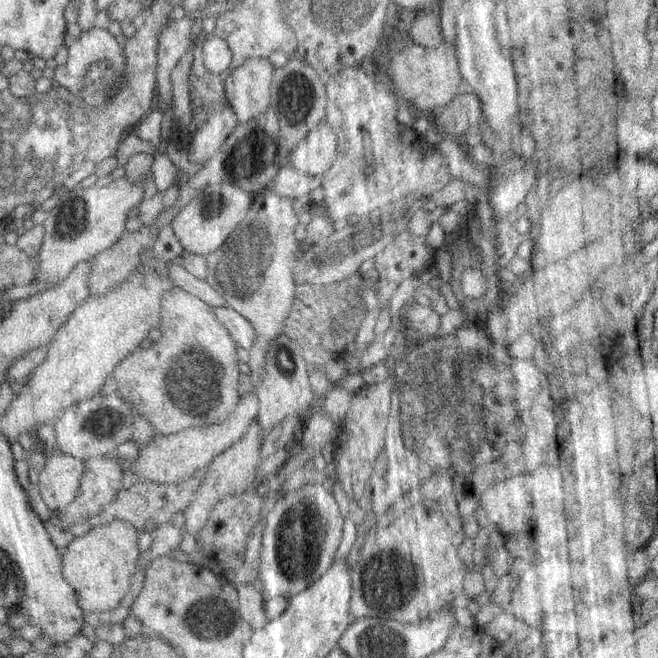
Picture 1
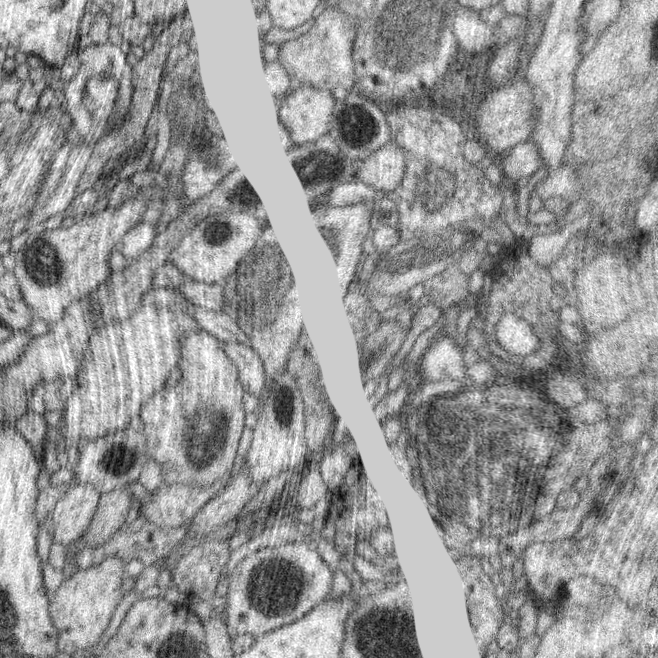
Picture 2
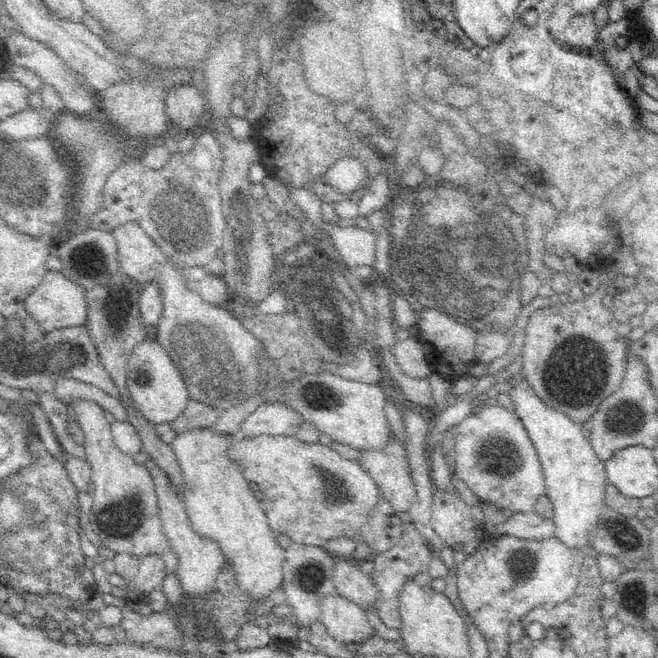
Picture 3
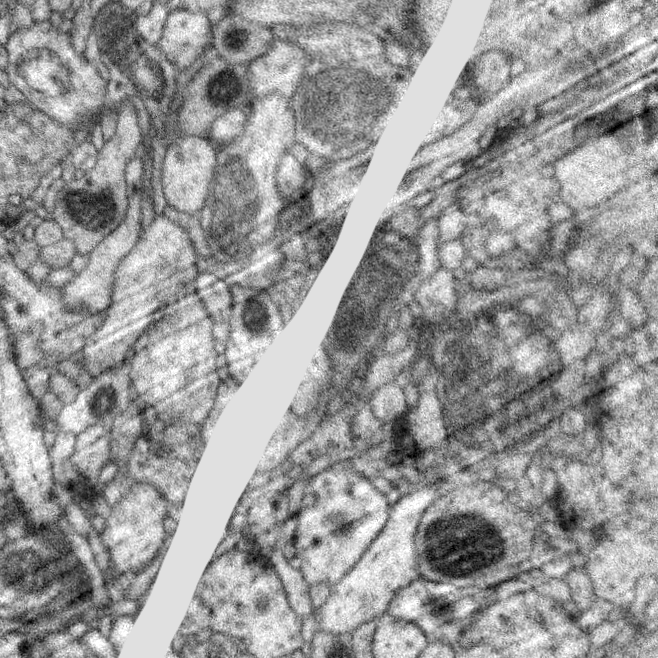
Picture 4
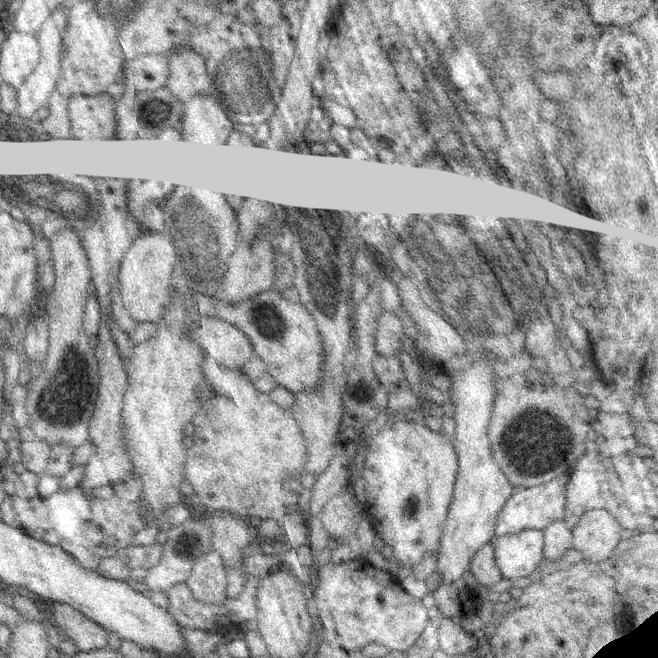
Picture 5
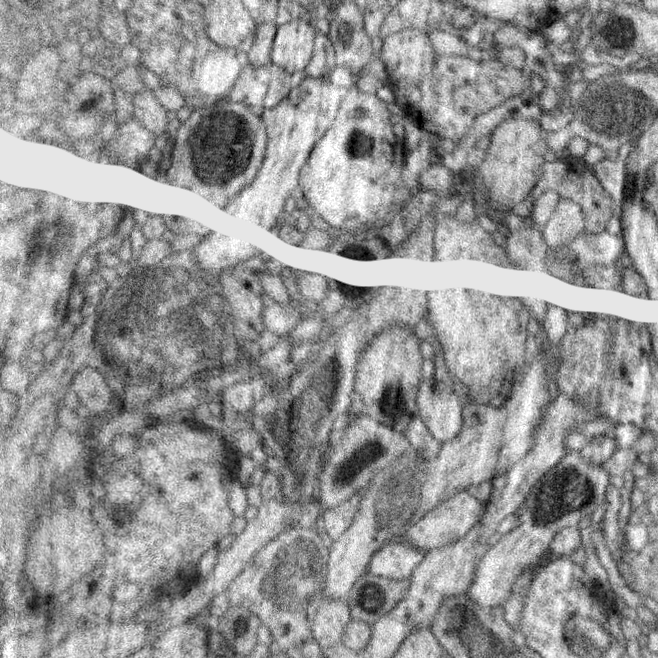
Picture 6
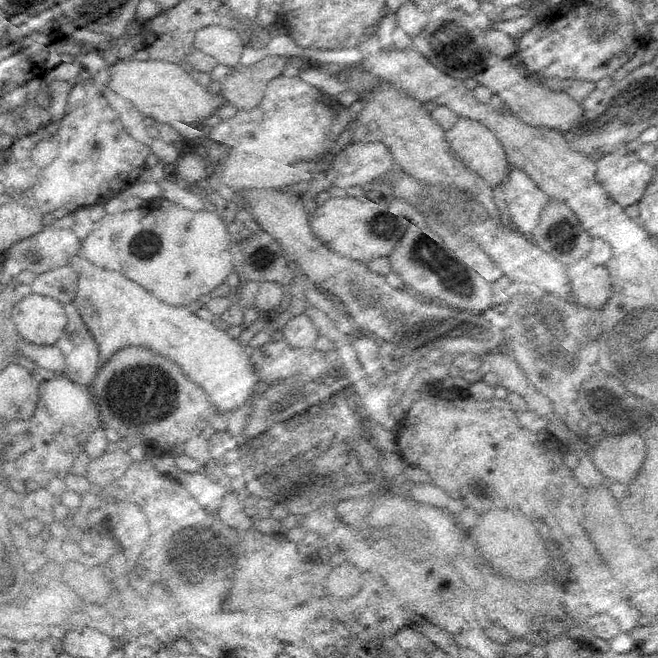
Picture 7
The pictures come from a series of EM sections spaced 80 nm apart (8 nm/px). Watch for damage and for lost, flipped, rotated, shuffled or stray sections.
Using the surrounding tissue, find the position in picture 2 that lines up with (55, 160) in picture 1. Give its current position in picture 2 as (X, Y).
(28, 194)

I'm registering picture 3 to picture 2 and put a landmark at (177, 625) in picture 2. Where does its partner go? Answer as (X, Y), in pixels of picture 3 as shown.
(499, 554)

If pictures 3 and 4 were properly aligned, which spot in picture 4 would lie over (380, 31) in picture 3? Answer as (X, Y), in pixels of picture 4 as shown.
(646, 200)

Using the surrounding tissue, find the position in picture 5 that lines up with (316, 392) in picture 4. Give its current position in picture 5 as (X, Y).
(329, 367)

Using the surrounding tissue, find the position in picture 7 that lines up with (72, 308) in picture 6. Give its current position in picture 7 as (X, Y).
(276, 529)

